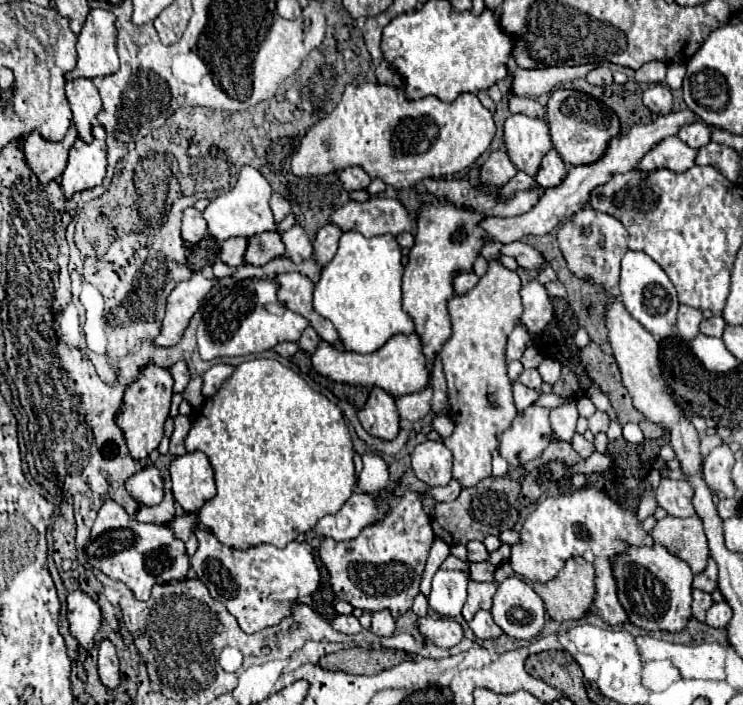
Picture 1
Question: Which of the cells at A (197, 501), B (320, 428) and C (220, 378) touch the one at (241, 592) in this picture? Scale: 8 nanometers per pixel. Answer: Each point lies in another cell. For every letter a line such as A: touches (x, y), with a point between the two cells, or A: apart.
A: apart
B: touches (244, 549)
C: apart

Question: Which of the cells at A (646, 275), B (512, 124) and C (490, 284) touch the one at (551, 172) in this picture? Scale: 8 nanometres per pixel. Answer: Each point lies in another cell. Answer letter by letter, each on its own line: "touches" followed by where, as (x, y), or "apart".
A: apart
B: touches (541, 159)
C: apart

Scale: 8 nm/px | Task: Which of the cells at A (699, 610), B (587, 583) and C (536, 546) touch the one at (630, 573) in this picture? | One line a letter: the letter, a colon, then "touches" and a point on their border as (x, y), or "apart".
A: touches (691, 602)
B: apart
C: touches (615, 579)

